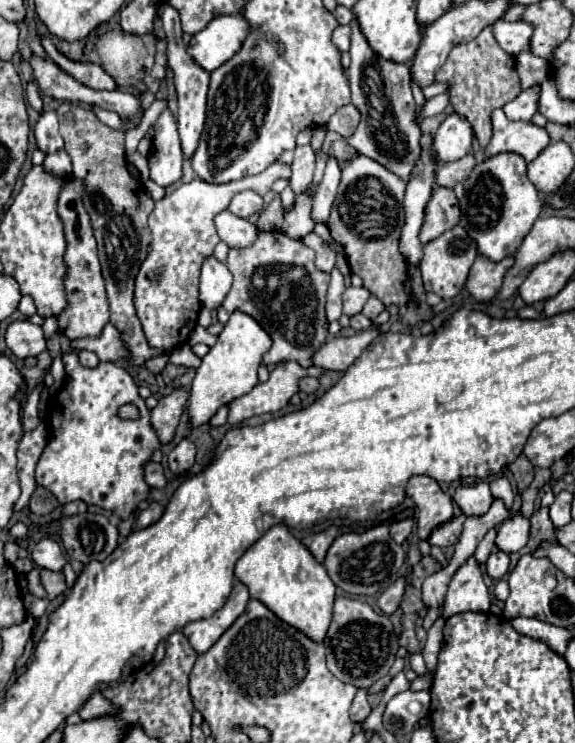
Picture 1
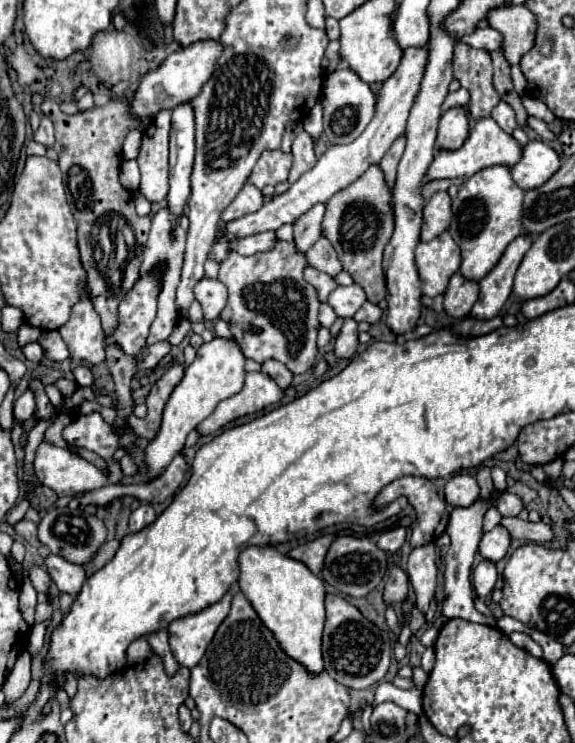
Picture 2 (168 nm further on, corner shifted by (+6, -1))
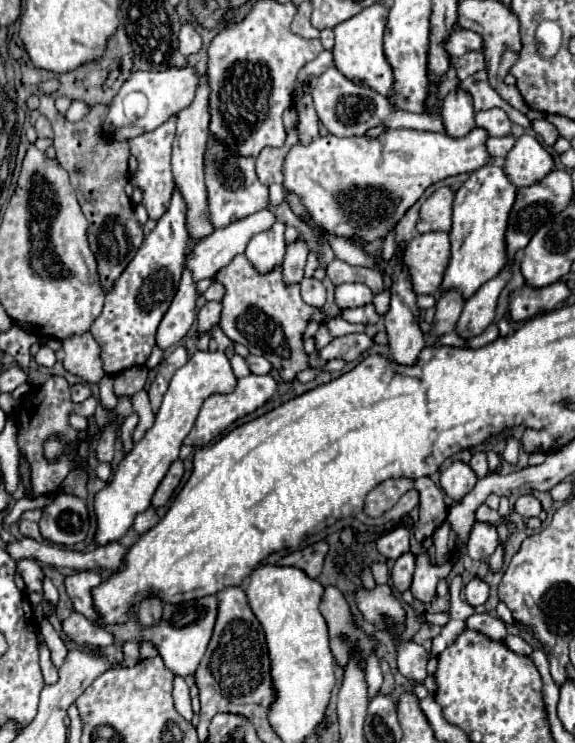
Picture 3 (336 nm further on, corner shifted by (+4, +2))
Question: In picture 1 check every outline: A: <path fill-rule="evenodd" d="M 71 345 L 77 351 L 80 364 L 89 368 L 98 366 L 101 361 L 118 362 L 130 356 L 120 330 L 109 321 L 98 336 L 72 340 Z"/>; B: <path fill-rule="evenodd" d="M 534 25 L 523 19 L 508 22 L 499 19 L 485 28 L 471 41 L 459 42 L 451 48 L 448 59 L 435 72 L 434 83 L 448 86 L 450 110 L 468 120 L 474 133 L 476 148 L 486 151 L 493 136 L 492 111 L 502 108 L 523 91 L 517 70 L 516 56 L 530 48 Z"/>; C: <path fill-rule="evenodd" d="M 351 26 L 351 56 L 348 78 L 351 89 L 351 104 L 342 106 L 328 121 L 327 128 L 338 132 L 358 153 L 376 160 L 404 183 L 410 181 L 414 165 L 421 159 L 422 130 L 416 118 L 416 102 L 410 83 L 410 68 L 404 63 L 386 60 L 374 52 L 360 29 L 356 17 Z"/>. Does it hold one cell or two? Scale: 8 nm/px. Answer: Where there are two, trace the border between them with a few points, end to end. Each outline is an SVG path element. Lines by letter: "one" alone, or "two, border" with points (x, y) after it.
A: two, border (77, 351), (83, 348), (90, 349), (101, 360)
B: two, border (493, 24), (492, 33), (497, 43), (514, 57)
C: two, border (351, 104), (359, 112), (360, 117), (353, 131), (344, 138)

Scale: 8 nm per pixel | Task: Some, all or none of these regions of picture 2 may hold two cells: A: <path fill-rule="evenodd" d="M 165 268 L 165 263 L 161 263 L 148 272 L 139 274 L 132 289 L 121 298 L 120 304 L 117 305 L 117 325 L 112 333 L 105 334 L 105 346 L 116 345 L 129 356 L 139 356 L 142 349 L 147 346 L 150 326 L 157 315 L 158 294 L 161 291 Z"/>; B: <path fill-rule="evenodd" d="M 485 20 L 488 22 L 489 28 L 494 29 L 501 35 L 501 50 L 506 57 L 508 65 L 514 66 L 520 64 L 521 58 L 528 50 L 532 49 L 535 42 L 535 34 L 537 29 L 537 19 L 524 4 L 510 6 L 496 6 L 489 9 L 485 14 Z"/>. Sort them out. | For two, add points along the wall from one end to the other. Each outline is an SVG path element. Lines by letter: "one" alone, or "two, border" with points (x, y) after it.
A: one
B: one

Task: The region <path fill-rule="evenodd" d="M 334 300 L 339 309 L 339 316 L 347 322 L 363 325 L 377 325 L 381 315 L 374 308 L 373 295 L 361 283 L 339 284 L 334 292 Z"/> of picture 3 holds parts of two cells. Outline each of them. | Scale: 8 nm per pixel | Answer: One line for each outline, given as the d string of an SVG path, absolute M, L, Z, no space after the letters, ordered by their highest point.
M345 283L339 284L336 287L334 300L338 309L345 310L347 308L358 308L372 303L373 295L366 284Z
M372 303L358 308L339 309L339 316L349 323L360 323L363 325L377 325L381 319L381 315L376 312L376 308L374 308Z

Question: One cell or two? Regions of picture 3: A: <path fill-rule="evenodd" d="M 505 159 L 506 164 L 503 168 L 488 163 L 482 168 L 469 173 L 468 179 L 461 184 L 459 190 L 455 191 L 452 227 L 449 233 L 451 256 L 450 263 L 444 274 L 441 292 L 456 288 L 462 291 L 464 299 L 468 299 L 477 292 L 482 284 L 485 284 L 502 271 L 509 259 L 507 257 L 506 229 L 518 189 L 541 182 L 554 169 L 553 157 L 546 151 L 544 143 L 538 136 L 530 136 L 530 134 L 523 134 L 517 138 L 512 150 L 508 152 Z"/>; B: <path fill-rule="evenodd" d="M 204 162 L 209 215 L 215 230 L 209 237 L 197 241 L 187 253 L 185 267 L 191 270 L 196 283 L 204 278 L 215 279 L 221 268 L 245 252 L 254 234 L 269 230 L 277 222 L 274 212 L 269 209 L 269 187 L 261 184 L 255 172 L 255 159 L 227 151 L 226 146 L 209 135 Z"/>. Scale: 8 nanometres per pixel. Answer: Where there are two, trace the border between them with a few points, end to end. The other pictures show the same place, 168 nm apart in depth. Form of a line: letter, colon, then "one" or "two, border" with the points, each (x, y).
A: two, border (503, 168), (507, 177), (518, 188)
B: two, border (268, 208), (263, 207), (215, 229)

